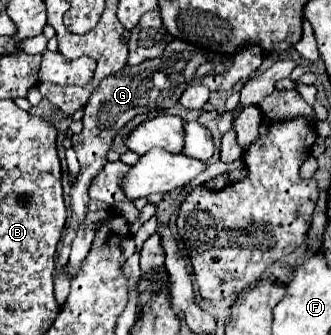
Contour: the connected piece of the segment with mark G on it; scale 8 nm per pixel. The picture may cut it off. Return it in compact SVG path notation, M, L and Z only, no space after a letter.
M172 40L168 48L164 48L164 56L158 56L156 60L144 60L144 64L138 66L126 66L122 72L112 74L100 82L100 86L92 92L84 106L84 130L80 134L74 134L72 148L76 152L76 158L80 162L80 172L76 182L70 188L70 206L72 206L72 216L68 218L68 228L66 236L62 238L62 246L56 258L58 268L68 264L70 256L70 244L76 236L78 226L82 224L86 212L88 212L88 186L92 178L104 168L106 164L106 154L110 152L110 136L120 130L130 118L142 112L150 112L148 104L162 104L162 108L172 108L178 100L180 94L192 86L192 84L204 84L210 90L232 90L232 86L242 80L246 82L256 74L264 60L264 52L256 48L256 44L248 44L248 48L240 48L240 52L232 56L224 56L218 52L204 52L196 48L194 44L182 42L182 40Z

